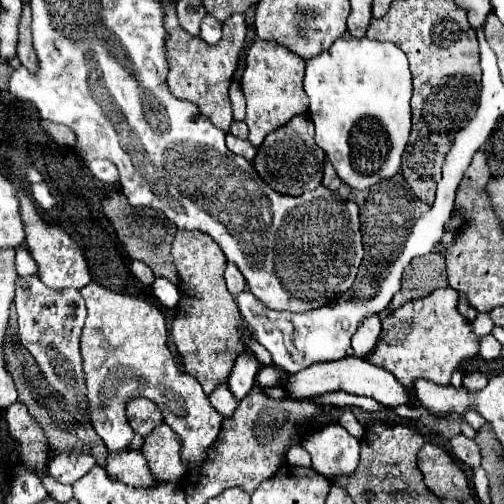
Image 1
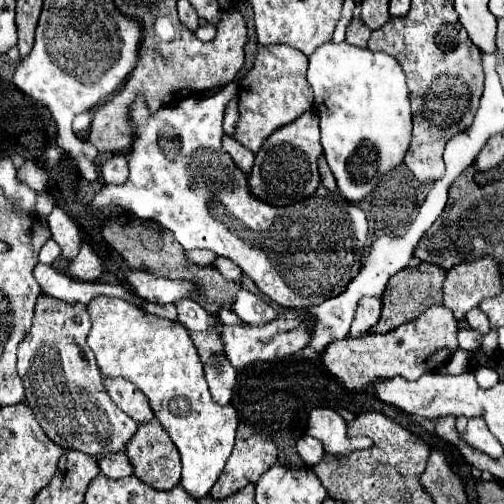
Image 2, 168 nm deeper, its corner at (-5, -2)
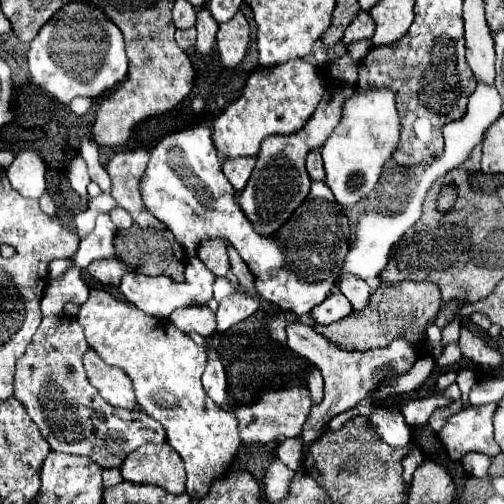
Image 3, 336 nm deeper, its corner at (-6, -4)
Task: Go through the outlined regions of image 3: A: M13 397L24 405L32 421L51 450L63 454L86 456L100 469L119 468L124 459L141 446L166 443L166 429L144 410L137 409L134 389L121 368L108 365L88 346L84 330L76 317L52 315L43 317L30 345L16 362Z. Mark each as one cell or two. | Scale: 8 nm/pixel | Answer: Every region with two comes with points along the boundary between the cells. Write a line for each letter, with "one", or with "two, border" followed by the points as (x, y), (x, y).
A: two, border (89, 347), (82, 356), (83, 367), (89, 382), (107, 402), (123, 408), (136, 409)

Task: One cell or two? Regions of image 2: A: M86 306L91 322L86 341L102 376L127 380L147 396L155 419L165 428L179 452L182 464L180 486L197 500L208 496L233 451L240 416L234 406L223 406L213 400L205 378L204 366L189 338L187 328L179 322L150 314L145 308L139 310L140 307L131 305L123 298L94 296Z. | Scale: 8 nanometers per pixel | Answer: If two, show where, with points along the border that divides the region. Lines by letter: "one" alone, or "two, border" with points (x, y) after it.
A: one

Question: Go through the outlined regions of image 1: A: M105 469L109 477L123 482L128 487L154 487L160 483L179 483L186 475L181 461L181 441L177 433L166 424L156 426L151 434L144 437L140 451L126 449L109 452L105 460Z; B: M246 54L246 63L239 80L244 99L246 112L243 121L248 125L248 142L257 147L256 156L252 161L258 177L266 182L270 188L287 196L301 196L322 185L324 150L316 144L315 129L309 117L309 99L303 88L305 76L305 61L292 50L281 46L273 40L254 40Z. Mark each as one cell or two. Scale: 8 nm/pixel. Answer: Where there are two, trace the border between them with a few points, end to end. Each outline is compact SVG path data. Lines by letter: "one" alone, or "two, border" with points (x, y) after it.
A: two, border (140, 451), (151, 473), (160, 482)
B: two, border (307, 112), (297, 113), (283, 125), (271, 131), (256, 146)

